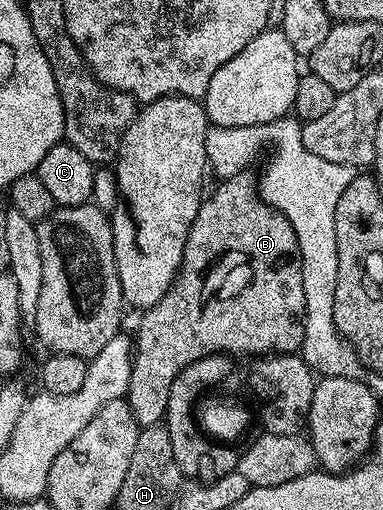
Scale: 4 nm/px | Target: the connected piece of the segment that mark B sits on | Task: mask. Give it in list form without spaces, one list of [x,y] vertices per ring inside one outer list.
[[[248,172],[236,174],[233,178],[221,181],[220,187],[209,193],[203,199],[198,208],[198,216],[194,216],[194,224],[186,236],[186,248],[182,252],[182,264],[176,274],[176,279],[172,282],[172,287],[146,311],[139,315],[140,327],[134,333],[134,349],[132,352],[132,371],[130,372],[130,384],[126,399],[130,412],[140,428],[145,426],[154,426],[165,421],[168,412],[168,397],[170,396],[170,384],[174,384],[174,376],[182,368],[194,364],[194,360],[202,360],[202,356],[211,354],[227,354],[237,356],[236,354],[252,354],[251,356],[267,356],[270,354],[291,354],[299,351],[304,342],[304,289],[302,288],[302,272],[298,255],[298,240],[294,236],[294,228],[288,220],[271,206],[267,206],[259,196],[258,182],[255,177],[251,178]]]

